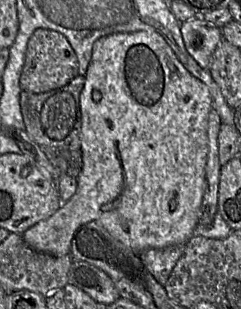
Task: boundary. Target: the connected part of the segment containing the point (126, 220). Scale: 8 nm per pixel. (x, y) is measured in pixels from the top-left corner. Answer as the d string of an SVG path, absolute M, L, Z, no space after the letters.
M137 31L133 33L115 33L99 38L92 49L92 57L85 74L85 83L80 94L81 129L80 139L82 147L83 165L77 178L75 194L49 218L42 220L28 230L22 237L32 249L54 256L70 254L72 239L80 226L91 221L101 224L114 238L140 253L147 249L161 249L175 245L185 245L194 235L199 224L203 196L206 190L205 167L208 154L207 126L208 116L213 108L210 89L203 82L195 78L179 61L165 39L156 32Z

